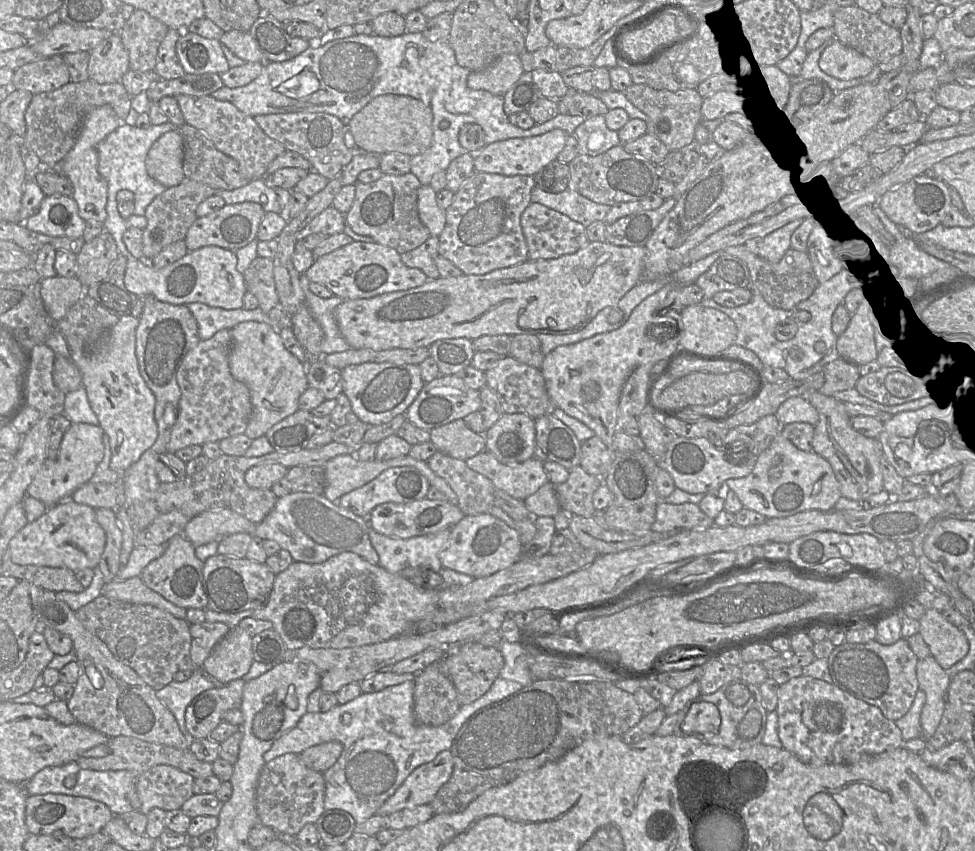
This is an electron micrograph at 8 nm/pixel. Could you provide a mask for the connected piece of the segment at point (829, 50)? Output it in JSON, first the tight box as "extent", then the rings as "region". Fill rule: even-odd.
{"extent":[820,37,877,80],"region":[[[835,37],[824,43],[826,50],[820,57],[822,71],[840,80],[864,77],[877,66],[871,59],[853,48],[841,44]]]}

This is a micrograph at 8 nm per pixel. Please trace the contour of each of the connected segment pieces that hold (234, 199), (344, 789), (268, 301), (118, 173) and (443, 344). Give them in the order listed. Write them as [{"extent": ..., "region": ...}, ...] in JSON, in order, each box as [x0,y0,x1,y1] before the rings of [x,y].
[{"extent":[216,179,281,213],"region":[[[263,179],[253,180],[231,191],[220,190],[216,195],[222,197],[227,205],[253,202],[259,204],[266,213],[281,212],[275,189],[268,187]]]},{"extent":[263,676,522,823],"region":[[[499,676],[483,696],[468,705],[461,705],[453,717],[437,727],[421,724],[415,719],[414,681],[405,681],[389,686],[379,692],[362,692],[355,699],[345,704],[337,704],[327,712],[307,712],[304,714],[295,727],[273,743],[264,754],[263,759],[267,763],[286,753],[300,754],[311,746],[331,741],[341,742],[343,751],[339,759],[332,767],[323,772],[325,780],[324,808],[325,810],[344,810],[353,817],[356,823],[362,823],[377,813],[378,809],[417,767],[432,761],[440,752],[449,750],[458,731],[473,713],[490,703],[503,699],[522,687],[516,681]]]},{"extent":[242,256,279,314],"region":[[[257,256],[242,275],[246,290],[257,298],[260,309],[268,314],[279,303],[273,259]]]},{"extent":[97,122,177,258],"region":[[[171,122],[161,125],[150,125],[146,129],[123,123],[110,133],[97,147],[98,171],[108,184],[107,219],[104,222],[105,231],[115,240],[119,254],[125,258],[134,258],[127,250],[123,242],[123,234],[128,229],[126,221],[120,215],[117,208],[117,193],[120,190],[128,190],[134,194],[134,214],[144,216],[148,205],[167,188],[153,180],[146,170],[146,157],[154,142],[163,134],[177,130]]]},{"extent":[429,338,474,376],"region":[[[467,338],[437,340],[429,346],[429,356],[435,360],[439,373],[443,376],[457,375],[458,372],[471,364],[474,354],[472,340]]]}]

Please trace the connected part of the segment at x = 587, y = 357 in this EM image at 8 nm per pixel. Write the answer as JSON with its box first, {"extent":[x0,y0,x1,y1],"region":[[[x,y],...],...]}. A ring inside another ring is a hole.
{"extent":[540,282,681,454],"region":[[[676,282],[667,283],[645,298],[621,327],[574,344],[558,346],[544,358],[540,371],[551,400],[556,407],[592,429],[612,454],[622,452],[614,447],[622,388],[632,371],[652,356],[652,344],[663,341],[669,317],[659,313],[658,308],[671,290],[681,286]],[[650,331],[654,334],[649,334]]]}

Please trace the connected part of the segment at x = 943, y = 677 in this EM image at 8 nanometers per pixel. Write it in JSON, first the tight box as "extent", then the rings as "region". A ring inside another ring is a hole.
{"extent":[916,655,951,741],"region":[[[932,655],[918,660],[916,675],[919,689],[924,691],[926,695],[920,723],[921,738],[927,741],[935,733],[942,718],[951,677]]]}

